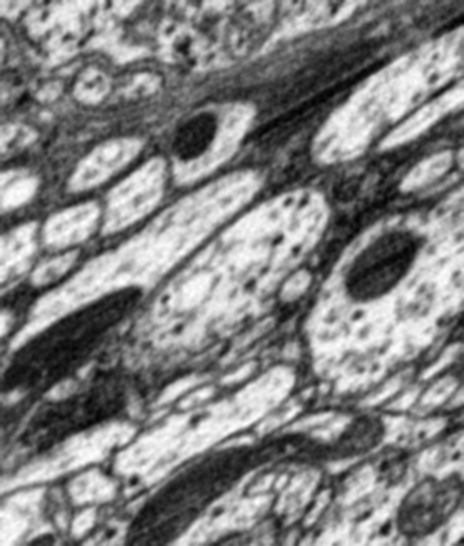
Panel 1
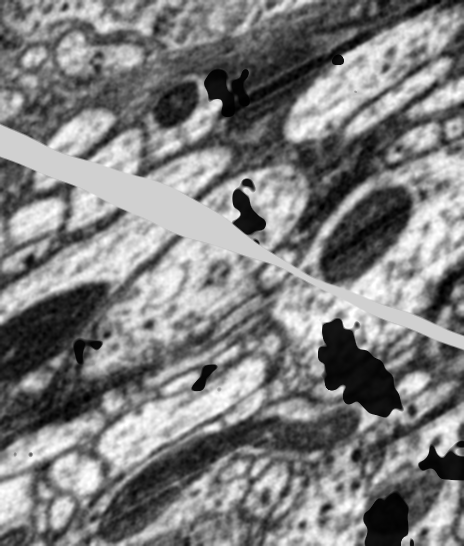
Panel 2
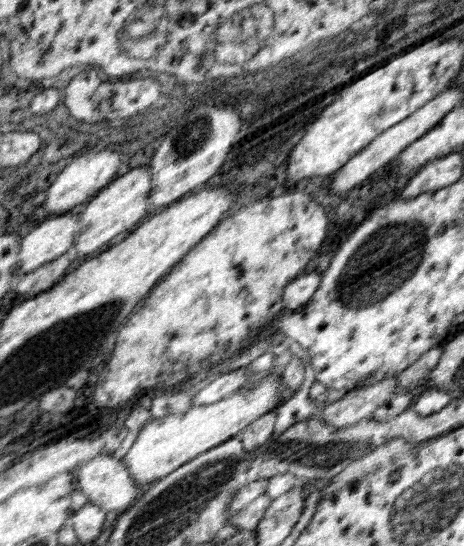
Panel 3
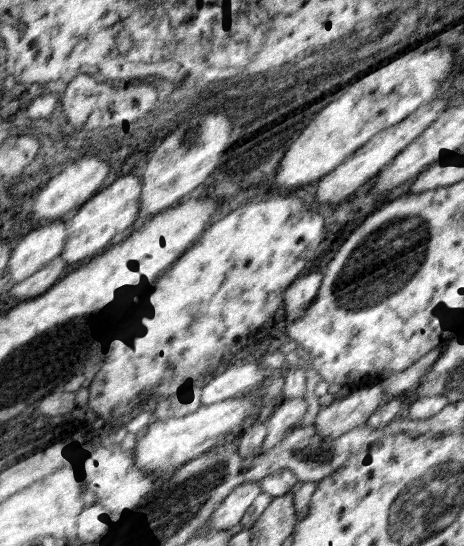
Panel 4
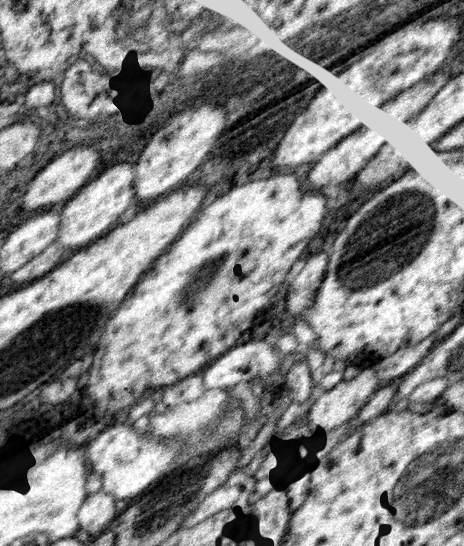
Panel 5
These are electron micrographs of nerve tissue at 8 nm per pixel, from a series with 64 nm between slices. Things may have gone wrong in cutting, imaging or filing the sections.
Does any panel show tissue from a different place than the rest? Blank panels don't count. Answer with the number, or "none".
none

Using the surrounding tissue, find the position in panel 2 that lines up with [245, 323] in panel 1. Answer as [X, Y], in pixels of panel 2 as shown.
[220, 313]

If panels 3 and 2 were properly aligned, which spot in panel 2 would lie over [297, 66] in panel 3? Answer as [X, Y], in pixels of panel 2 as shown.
[279, 38]

